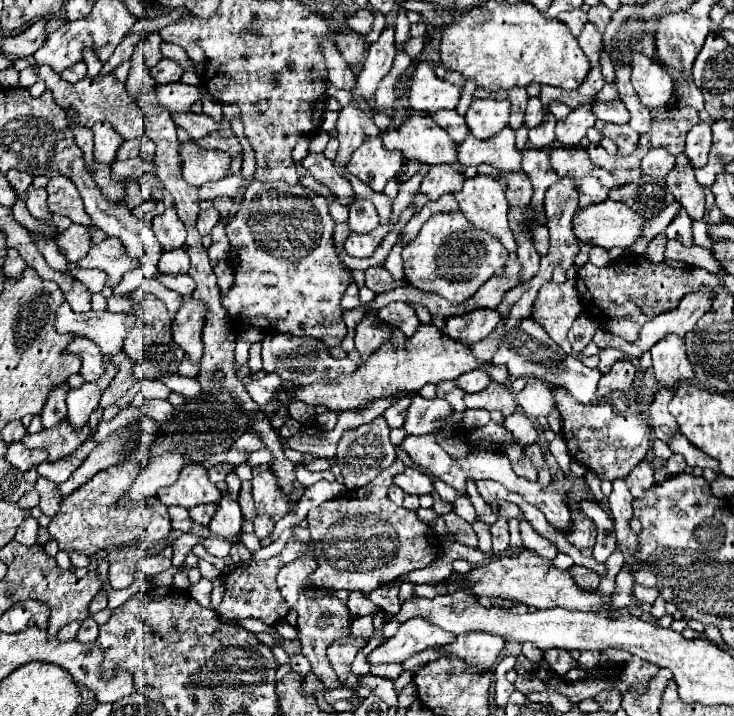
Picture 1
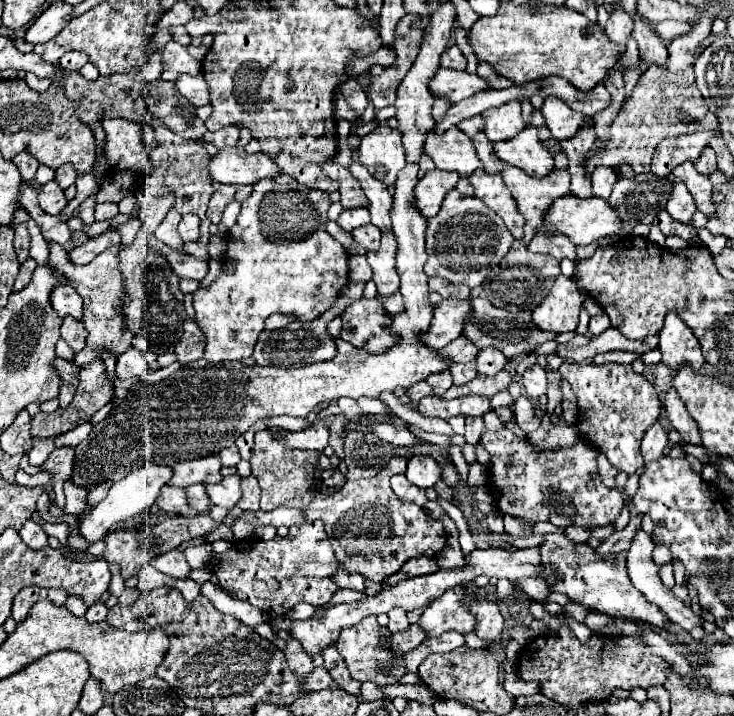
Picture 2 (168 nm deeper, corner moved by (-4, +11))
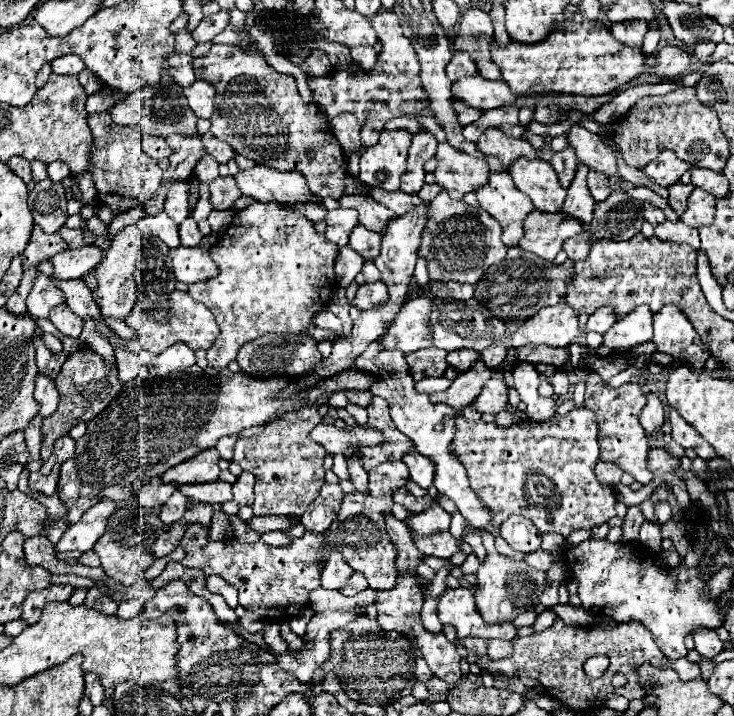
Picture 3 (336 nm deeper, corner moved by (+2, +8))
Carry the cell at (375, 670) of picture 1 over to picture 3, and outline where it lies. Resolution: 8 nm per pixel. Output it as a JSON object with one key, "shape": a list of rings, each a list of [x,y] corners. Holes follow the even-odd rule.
{"shape":[[[353,573],[351,577],[349,577],[349,583],[345,585],[345,587],[341,587],[339,591],[343,593],[343,595],[347,595],[347,597],[353,597],[353,595],[357,595],[357,593],[361,593],[363,589],[367,589],[369,585],[367,585],[367,579],[361,575],[361,573]]]}

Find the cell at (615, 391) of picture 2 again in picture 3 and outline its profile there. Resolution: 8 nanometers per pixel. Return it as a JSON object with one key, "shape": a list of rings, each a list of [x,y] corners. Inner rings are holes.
{"shape":[[[589,373],[587,391],[585,391],[585,407],[595,411],[597,415],[601,461],[617,463],[625,473],[631,473],[635,481],[647,485],[653,479],[653,473],[647,469],[649,443],[647,443],[645,429],[639,423],[639,413],[643,405],[645,405],[645,395],[641,393],[639,385],[623,383],[617,389],[609,389],[601,383],[601,377],[597,373]]]}

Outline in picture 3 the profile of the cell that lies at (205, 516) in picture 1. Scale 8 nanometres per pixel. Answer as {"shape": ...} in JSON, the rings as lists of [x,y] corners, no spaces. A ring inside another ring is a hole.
{"shape":[[[175,491],[169,501],[163,505],[161,513],[159,513],[159,519],[163,523],[175,523],[183,517],[183,513],[189,509],[189,499],[185,495],[181,495],[179,491]]]}

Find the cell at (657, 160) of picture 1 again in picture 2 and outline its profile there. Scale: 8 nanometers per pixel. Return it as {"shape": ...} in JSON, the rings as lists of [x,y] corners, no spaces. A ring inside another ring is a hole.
{"shape":[[[695,132],[687,136],[677,138],[665,138],[655,148],[651,172],[659,178],[665,178],[671,174],[671,170],[687,160],[695,162],[703,150],[703,146],[709,144],[711,138],[715,138],[715,132]]]}

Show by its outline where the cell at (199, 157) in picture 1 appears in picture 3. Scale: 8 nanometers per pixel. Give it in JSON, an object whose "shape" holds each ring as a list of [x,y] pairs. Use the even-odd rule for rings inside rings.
{"shape":[[[255,165],[247,171],[239,171],[235,181],[243,195],[249,195],[257,201],[275,201],[275,203],[323,203],[321,197],[313,195],[307,187],[305,175],[299,171],[287,173],[271,167]]]}

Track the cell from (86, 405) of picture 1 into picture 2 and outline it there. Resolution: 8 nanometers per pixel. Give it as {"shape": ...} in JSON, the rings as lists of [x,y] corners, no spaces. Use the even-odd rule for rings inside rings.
{"shape":[[[47,242],[49,244],[49,266],[55,268],[57,272],[61,272],[67,278],[67,284],[73,286],[79,296],[85,300],[85,326],[87,326],[87,344],[85,348],[75,354],[75,364],[77,366],[87,366],[95,360],[101,360],[99,350],[105,348],[111,356],[121,356],[123,352],[127,352],[127,348],[131,348],[131,338],[133,334],[125,328],[125,316],[119,316],[115,312],[115,306],[121,306],[121,292],[123,292],[123,282],[121,282],[121,274],[119,274],[119,260],[117,260],[117,252],[123,248],[109,248],[107,252],[99,254],[93,262],[89,262],[87,266],[77,266],[71,264],[69,254],[63,246],[55,244],[55,242]]]}

